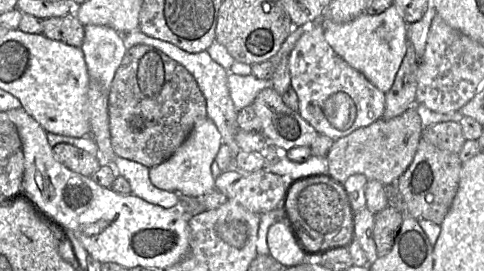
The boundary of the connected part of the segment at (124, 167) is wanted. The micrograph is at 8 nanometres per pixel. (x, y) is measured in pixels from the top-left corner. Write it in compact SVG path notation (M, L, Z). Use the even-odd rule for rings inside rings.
M115 157L117 175L125 177L131 185L132 194L154 205L163 208L172 208L179 203L179 194L155 187L150 178L147 166L138 162Z

